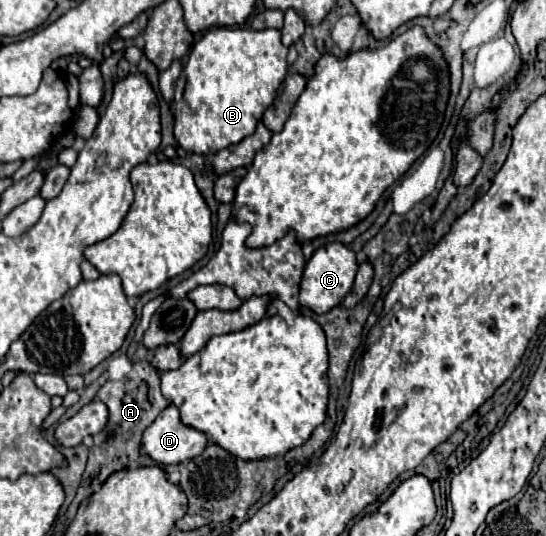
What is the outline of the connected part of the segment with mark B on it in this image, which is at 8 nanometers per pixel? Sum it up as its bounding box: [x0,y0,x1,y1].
[172,28,288,156]

